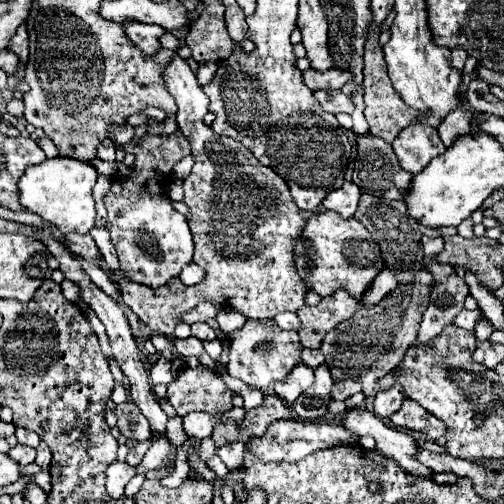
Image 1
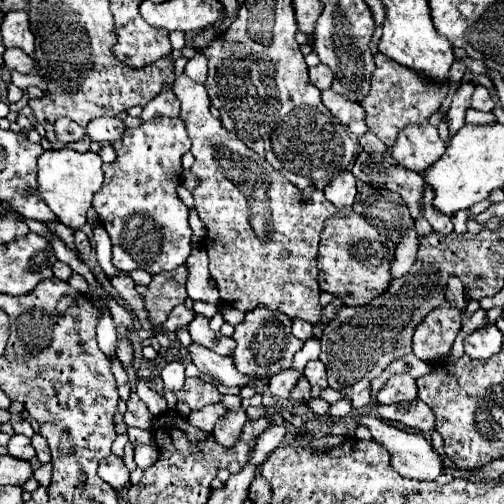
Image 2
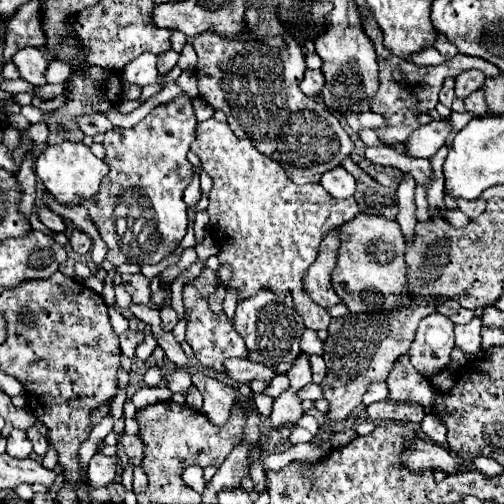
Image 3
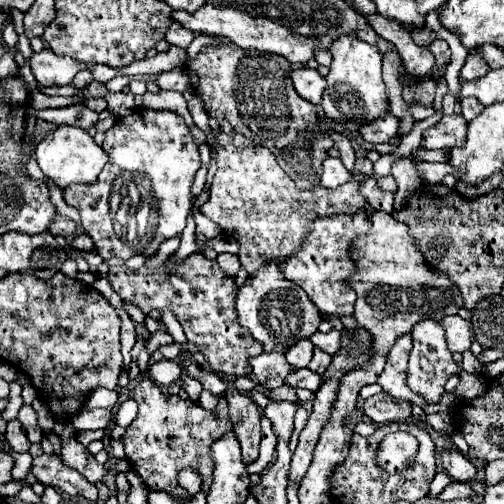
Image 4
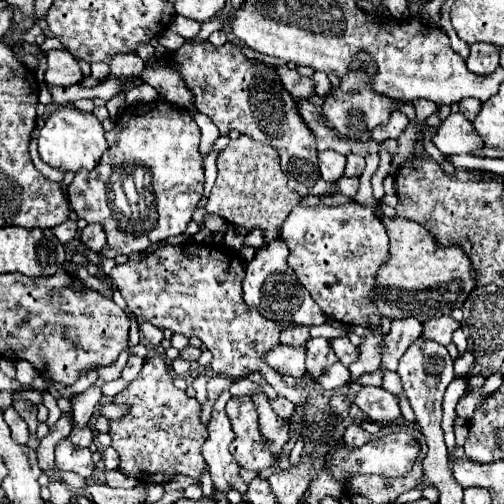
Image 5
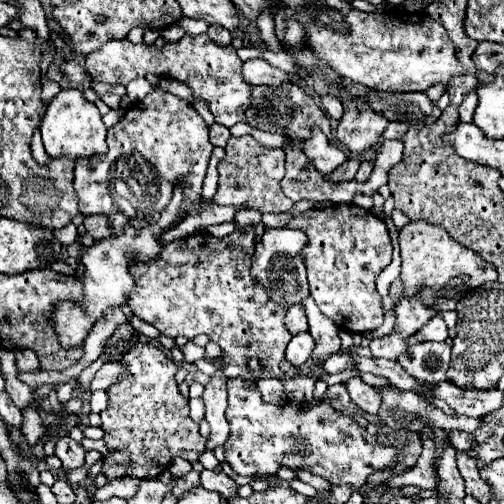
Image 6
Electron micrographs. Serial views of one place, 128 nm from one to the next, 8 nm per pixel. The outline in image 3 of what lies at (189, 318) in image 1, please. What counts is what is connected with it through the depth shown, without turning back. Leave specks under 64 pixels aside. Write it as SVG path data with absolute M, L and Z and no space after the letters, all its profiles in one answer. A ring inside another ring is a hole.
M164 308L164 310L160 310L160 316L162 316L162 328L164 328L166 332L172 332L172 328L176 326L176 322L180 320L180 316L176 314L174 308Z

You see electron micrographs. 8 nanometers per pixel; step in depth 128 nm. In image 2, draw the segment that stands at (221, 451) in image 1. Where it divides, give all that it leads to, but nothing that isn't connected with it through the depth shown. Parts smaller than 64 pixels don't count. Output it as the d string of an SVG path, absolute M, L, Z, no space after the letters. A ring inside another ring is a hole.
M224 396L222 404L228 408L228 416L226 418L220 418L216 422L216 428L212 432L212 436L216 438L218 444L222 444L224 448L234 448L240 434L242 434L242 428L246 424L246 412L240 408L242 400L240 396Z

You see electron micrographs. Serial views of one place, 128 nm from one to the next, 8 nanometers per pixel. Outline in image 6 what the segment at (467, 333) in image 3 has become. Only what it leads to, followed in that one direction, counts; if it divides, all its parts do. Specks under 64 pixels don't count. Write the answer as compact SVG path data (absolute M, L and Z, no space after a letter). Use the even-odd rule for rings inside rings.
M434 316L428 324L424 324L414 336L408 338L408 344L418 342L444 342L448 338L448 326L440 316Z

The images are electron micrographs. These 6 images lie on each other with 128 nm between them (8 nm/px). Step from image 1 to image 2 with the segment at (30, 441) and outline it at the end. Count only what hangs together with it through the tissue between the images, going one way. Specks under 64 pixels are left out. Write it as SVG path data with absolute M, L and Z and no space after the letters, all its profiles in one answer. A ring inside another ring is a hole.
M12 414L12 426L14 426L14 430L16 430L16 434L24 434L24 436L28 436L28 438L32 438L34 436L34 430L32 430L32 426L28 424L28 422L22 422L20 420L20 414Z

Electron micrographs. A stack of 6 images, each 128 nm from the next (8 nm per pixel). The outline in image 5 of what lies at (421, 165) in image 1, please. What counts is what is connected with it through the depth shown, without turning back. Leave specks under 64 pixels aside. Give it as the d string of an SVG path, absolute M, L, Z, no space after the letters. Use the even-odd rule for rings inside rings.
M456 112L440 122L432 142L442 154L472 154L480 146L480 136L472 132L472 122Z

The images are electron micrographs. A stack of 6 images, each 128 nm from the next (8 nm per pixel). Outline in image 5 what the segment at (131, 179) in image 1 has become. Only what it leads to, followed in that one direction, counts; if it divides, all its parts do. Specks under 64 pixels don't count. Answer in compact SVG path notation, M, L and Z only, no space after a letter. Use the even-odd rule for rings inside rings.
M152 102L152 104L134 104L126 106L122 114L114 120L114 128L106 134L108 150L104 152L100 164L92 172L78 172L68 186L68 198L72 210L78 218L84 218L88 224L100 224L106 232L106 246L100 250L102 258L116 258L118 254L142 252L154 242L166 240L170 236L178 236L186 230L196 204L202 198L204 184L204 168L202 156L198 152L200 146L200 128L192 120L192 116L170 102ZM132 178L138 200L132 204L126 196L124 200L124 180Z

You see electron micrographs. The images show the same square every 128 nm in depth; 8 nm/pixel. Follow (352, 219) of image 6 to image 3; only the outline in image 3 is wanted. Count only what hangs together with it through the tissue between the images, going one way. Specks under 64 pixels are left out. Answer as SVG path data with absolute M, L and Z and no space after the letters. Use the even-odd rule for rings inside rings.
M330 232L320 244L320 252L316 262L312 264L312 270L308 270L304 276L304 284L308 286L312 300L322 308L330 308L342 302L332 290L332 282L330 282L330 272L336 264L336 248L338 248L338 236L336 232Z

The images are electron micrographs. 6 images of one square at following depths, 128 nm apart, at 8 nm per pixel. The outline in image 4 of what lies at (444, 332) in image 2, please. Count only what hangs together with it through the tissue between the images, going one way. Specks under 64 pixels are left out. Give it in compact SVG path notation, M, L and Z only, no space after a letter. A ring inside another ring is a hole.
M426 318L420 320L414 328L412 328L412 340L414 340L414 348L410 354L410 362L408 362L408 386L418 392L420 396L424 396L424 400L428 402L436 402L440 400L440 396L444 394L444 384L452 374L458 374L458 366L446 346L446 336L444 336L444 328L440 326L438 320L434 318Z

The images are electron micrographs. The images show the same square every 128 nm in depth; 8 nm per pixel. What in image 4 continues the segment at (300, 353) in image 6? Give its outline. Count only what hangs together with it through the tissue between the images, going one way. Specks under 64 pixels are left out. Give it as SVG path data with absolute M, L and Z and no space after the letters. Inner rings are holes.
M260 354L256 358L250 358L248 364L258 384L266 390L266 394L282 386L284 378L288 376L288 362L280 354Z

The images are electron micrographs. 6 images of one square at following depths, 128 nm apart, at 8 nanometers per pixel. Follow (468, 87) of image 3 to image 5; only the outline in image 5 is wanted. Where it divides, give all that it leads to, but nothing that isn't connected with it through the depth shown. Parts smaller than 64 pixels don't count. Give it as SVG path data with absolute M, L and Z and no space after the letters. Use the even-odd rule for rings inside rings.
M472 44L466 66L474 74L492 74L498 68L498 46L492 44Z

